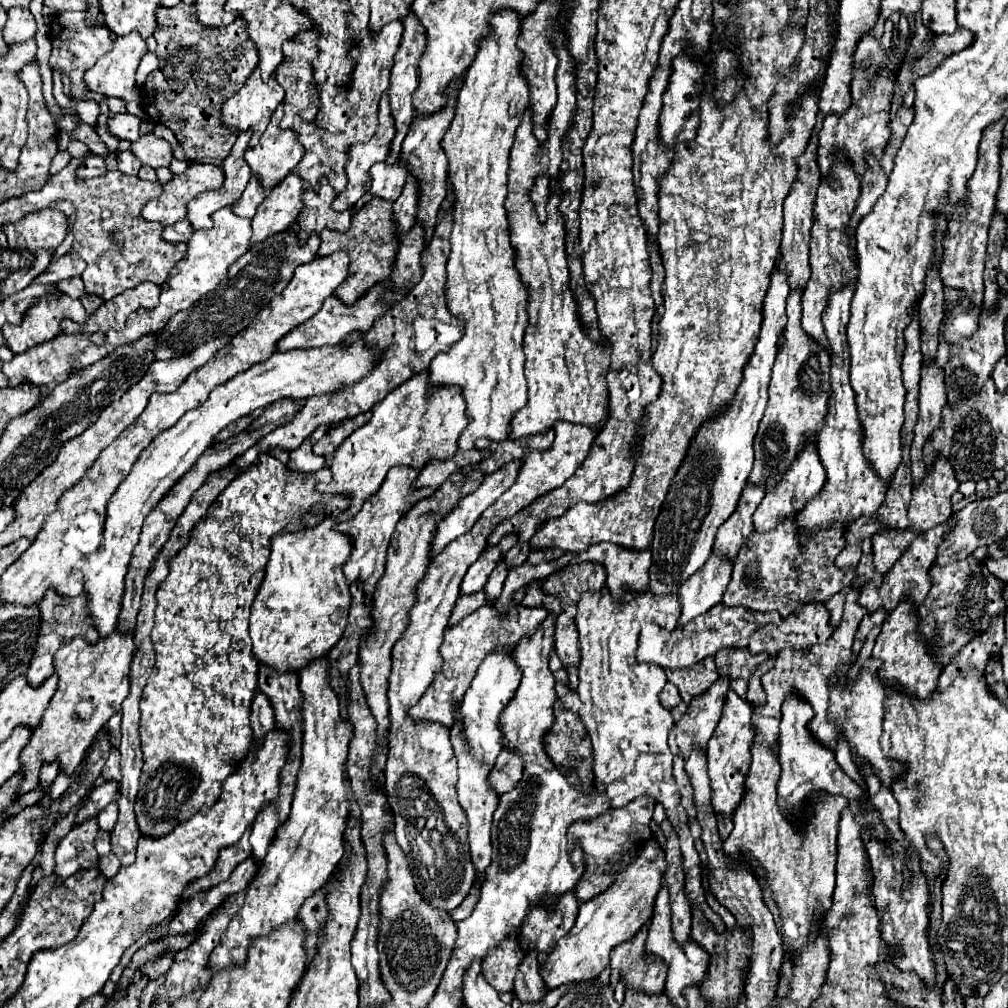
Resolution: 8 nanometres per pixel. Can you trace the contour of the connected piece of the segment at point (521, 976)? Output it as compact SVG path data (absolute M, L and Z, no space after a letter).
M528 950L524 960L520 962L518 974L514 978L514 992L522 1002L538 1002L544 998L544 988L540 986L536 950Z

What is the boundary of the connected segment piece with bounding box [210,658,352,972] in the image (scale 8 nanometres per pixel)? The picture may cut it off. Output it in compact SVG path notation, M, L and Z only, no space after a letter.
M326 658L310 662L304 672L300 672L300 690L304 692L302 764L296 778L292 810L288 822L280 826L276 842L268 848L268 854L260 864L260 872L248 884L242 908L234 914L220 944L210 954L210 968L214 972L230 964L244 964L252 936L268 934L296 918L304 900L326 884L328 876L344 856L342 834L350 806L346 800L350 782L344 778L344 764L348 758L348 744L352 740L352 724L340 718L338 698L328 686Z

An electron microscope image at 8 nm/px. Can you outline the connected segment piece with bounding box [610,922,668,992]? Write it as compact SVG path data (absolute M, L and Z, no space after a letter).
M646 922L630 940L622 942L612 950L610 966L620 970L620 976L626 978L626 986L636 986L644 992L660 992L664 990L668 964L658 956L646 954L646 936L650 922Z

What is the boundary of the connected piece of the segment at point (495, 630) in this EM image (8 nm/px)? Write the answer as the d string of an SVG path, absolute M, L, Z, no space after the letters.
M522 604L514 606L506 614L500 614L494 606L482 606L474 614L462 618L456 626L446 628L444 642L440 646L444 664L442 664L440 672L436 672L432 684L428 686L428 690L424 692L420 702L410 708L410 712L408 712L410 718L414 718L414 720L426 718L432 722L442 722L444 726L452 726L454 708L460 704L464 690L468 690L468 686L476 674L476 666L480 666L480 662L484 660L484 654L490 654L490 650L494 650L496 646L516 646L520 642L520 638L526 634L532 634L532 630L536 630L536 626L540 626L540 622L546 616L548 616L548 610L526 608Z

